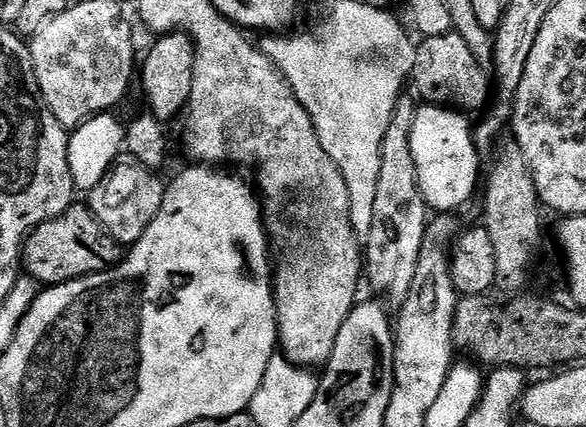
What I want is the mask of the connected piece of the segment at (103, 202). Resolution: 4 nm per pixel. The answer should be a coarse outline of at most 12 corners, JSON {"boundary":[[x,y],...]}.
{"boundary":[[128,157],[88,192],[89,212],[117,243],[155,221],[166,184]]}

